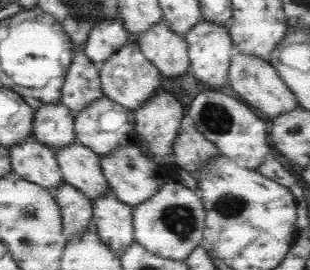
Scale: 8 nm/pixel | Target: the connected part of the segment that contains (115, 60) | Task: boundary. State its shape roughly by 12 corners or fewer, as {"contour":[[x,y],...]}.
{"contour":[[137,43],[101,65],[102,93],[139,109],[158,93],[160,71]]}

